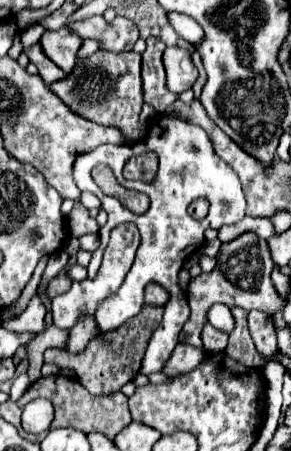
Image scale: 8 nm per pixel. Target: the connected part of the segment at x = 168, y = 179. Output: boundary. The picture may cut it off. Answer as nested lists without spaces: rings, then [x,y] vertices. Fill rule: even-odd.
[[[172,116],[160,118],[150,128],[150,134],[148,134],[146,142],[136,142],[134,146],[130,146],[130,144],[124,144],[124,146],[106,144],[106,148],[102,148],[102,152],[100,152],[100,148],[96,148],[90,154],[82,154],[74,164],[74,180],[76,180],[76,186],[80,190],[88,190],[88,192],[96,194],[102,202],[102,208],[108,214],[108,222],[100,228],[102,244],[92,254],[92,260],[88,264],[88,278],[94,278],[98,268],[100,268],[102,254],[104,254],[104,248],[108,246],[108,238],[110,238],[112,228],[116,228],[122,222],[134,222],[140,230],[140,236],[142,236],[136,260],[132,264],[124,284],[120,286],[120,290],[112,298],[106,298],[100,304],[100,310],[96,312],[96,322],[98,322],[100,332],[108,332],[112,328],[118,328],[122,322],[136,316],[136,310],[140,310],[144,306],[144,286],[146,284],[156,282],[156,284],[164,286],[172,296],[170,302],[164,306],[166,308],[164,318],[162,318],[158,330],[152,334],[148,350],[146,350],[146,358],[142,360],[142,366],[140,366],[142,374],[160,372],[166,358],[170,358],[174,346],[178,344],[178,334],[180,334],[182,326],[190,318],[190,306],[188,306],[188,300],[186,300],[186,292],[178,286],[178,272],[184,266],[184,262],[188,260],[186,256],[190,256],[198,246],[202,246],[206,228],[216,228],[218,230],[224,224],[234,224],[234,222],[244,218],[246,200],[244,200],[240,180],[238,180],[236,172],[214,152],[212,142],[210,142],[208,134],[204,132],[204,128],[200,128],[196,124],[190,124],[186,120],[180,120],[180,118],[172,118]],[[142,152],[154,152],[158,156],[158,160],[160,160],[158,176],[151,183],[140,182],[140,180],[130,182],[122,176],[122,168],[132,156],[138,156]],[[190,152],[194,154],[194,162],[190,162]],[[96,164],[110,166],[114,176],[118,178],[118,182],[122,186],[148,194],[150,196],[150,210],[144,216],[136,216],[130,210],[126,210],[118,200],[112,200],[110,196],[106,196],[94,184],[94,180],[90,176],[90,170]],[[196,198],[206,198],[210,202],[210,212],[204,220],[194,220],[188,214],[188,206]]]

